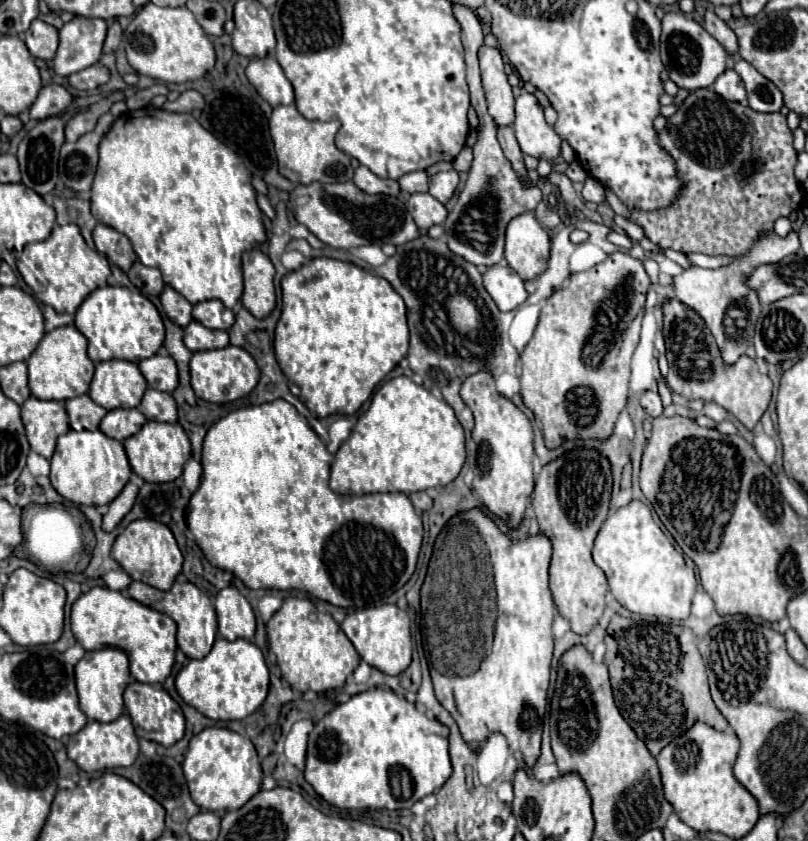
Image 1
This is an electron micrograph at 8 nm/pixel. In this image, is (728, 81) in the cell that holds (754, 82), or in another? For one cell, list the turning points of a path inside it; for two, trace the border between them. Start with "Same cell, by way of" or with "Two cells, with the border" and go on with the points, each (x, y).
Two cells, with the border (731, 65), (733, 67), (733, 70), (735, 70), (735, 72), (739, 74), (741, 80), (743, 81), (743, 84), (745, 85), (748, 106)

